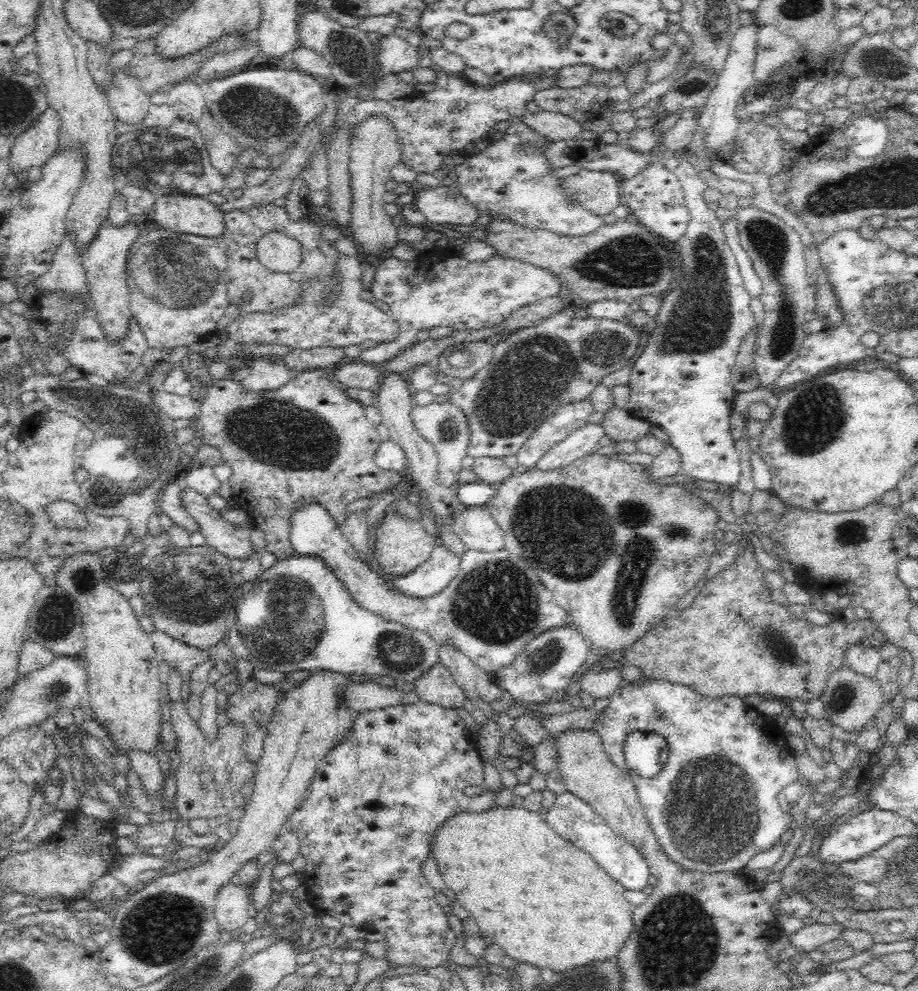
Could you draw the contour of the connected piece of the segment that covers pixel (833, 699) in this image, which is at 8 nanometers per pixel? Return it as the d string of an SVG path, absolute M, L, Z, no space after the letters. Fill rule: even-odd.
M840 666L836 672L828 676L821 701L825 708L825 718L842 727L846 732L862 732L867 720L870 720L881 708L885 701L884 690L877 680L867 678L848 666Z

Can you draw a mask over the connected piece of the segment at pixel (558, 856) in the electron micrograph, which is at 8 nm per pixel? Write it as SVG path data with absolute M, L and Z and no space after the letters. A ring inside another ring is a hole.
M524 807L491 808L481 813L464 811L447 818L431 837L431 860L436 872L443 877L444 886L454 890L456 900L468 911L470 928L490 936L505 954L520 963L564 972L594 961L614 960L632 932L634 906L625 898L627 890L605 873L586 851L576 848L550 828L538 813ZM536 880L538 894L514 894L526 884L534 884L536 888Z

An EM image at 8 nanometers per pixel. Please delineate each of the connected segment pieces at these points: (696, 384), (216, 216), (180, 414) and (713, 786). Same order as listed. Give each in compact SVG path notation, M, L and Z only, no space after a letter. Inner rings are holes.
M676 152L676 156L681 162L674 172L683 187L683 204L690 216L686 232L677 240L683 276L678 288L660 297L660 310L647 328L649 339L645 349L630 365L630 395L624 409L631 416L650 423L668 445L676 448L682 461L680 472L697 480L735 488L740 480L740 457L729 428L733 398L737 394L731 372L741 342L756 320L749 305L751 296L745 290L739 264L726 242L722 223L714 212L715 207L707 205L704 200L706 182L699 178L685 152Z
M186 191L158 197L145 218L172 232L204 237L217 237L225 229L223 213L216 205L207 199L190 196Z
M160 389L151 394L151 399L164 414L174 421L178 419L195 421L200 413L200 400L192 399L190 395L182 396Z
M646 680L642 686L635 686L632 682L623 682L621 688L610 694L608 706L599 713L593 729L600 735L602 745L610 761L620 770L624 771L632 779L637 788L637 797L645 810L646 818L654 831L657 843L664 849L667 857L680 866L694 871L717 873L736 872L744 870L747 862L759 852L766 849L780 846L780 839L783 832L790 826L791 814L786 812L778 804L777 796L780 790L792 782L802 780L799 776L798 764L794 759L794 751L786 741L786 735L782 728L775 726L775 720L758 712L756 708L746 704L745 700L738 696L724 696L721 698L707 698L697 694L690 687L676 684L664 680ZM640 731L646 733L656 733L666 739L669 756L665 768L662 768L656 776L642 778L639 774L629 769L624 757L624 741L630 732Z

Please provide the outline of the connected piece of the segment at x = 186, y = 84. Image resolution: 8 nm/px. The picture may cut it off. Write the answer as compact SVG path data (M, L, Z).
M181 79L167 92L167 103L177 118L191 123L195 123L207 108L202 89L188 79Z

